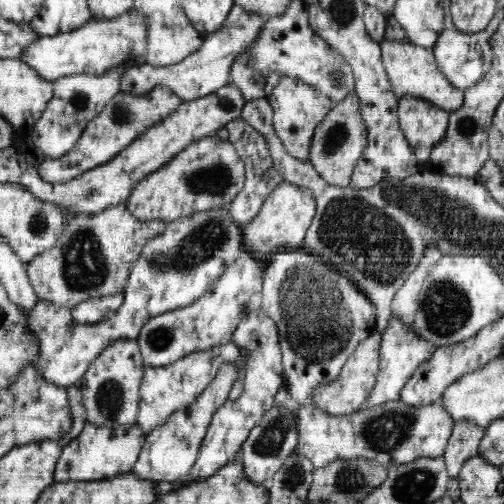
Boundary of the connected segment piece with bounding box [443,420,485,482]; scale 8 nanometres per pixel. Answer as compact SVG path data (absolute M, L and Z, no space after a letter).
M462 420L456 422L453 427L451 438L443 454L445 465L452 482L457 482L464 466L464 462L472 456L479 454L480 440L484 438L484 429L474 425L474 422Z

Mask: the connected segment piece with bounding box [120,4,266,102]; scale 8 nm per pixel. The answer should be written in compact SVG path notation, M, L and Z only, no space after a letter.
M235 4L226 17L222 28L216 29L216 32L203 35L202 48L198 48L196 52L192 52L190 56L186 56L178 64L154 66L144 62L142 65L126 68L122 71L122 78L120 78L121 92L133 96L144 96L152 91L155 86L162 85L170 88L183 102L209 96L229 83L232 63L235 62L242 51L246 52L247 48L251 47L265 22L263 16L246 12L240 5Z

